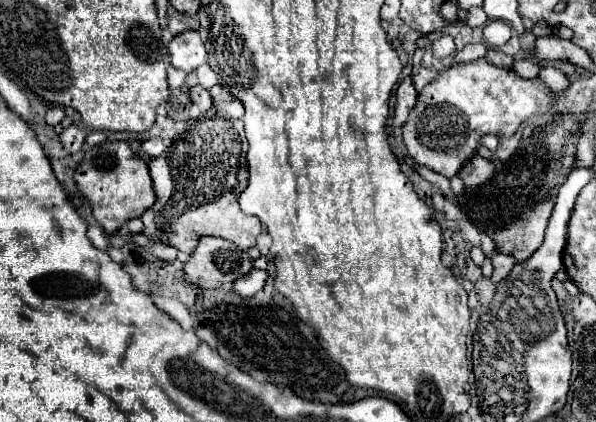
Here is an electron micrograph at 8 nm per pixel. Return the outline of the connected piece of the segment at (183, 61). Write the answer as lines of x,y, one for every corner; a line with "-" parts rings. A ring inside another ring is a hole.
182,31
182,33
178,33
170,41
168,51
170,51
172,65
176,69
186,71
186,73
194,71
196,67
200,67
208,59
206,47
204,47
202,37
200,37
198,31

